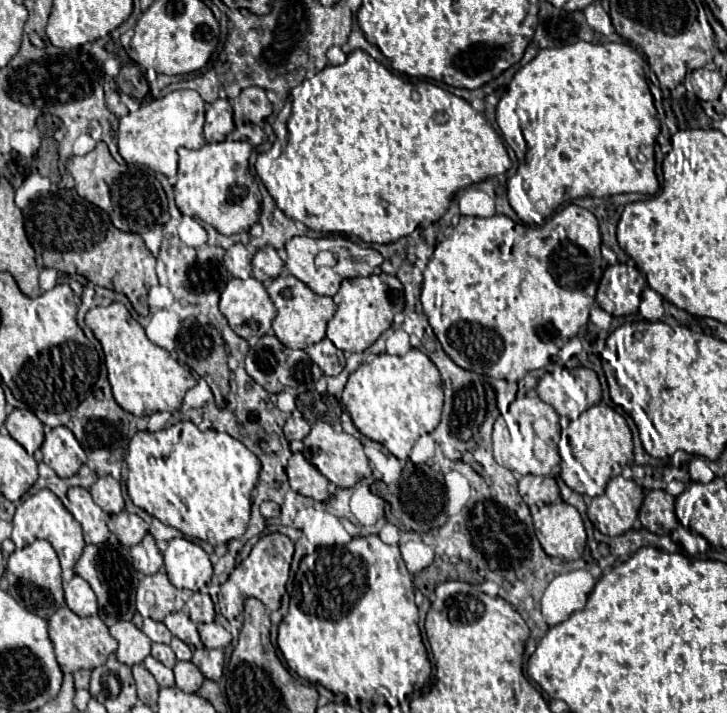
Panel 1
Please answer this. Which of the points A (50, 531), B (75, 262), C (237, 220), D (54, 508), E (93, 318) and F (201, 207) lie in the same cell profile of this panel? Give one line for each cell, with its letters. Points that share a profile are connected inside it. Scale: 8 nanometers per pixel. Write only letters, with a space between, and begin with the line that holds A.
A D
B
C F
E

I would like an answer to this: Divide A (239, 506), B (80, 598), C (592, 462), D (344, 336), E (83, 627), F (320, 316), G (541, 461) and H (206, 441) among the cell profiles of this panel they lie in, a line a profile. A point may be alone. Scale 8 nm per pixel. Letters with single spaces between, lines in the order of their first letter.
A H
B
C
D
E
F
G

